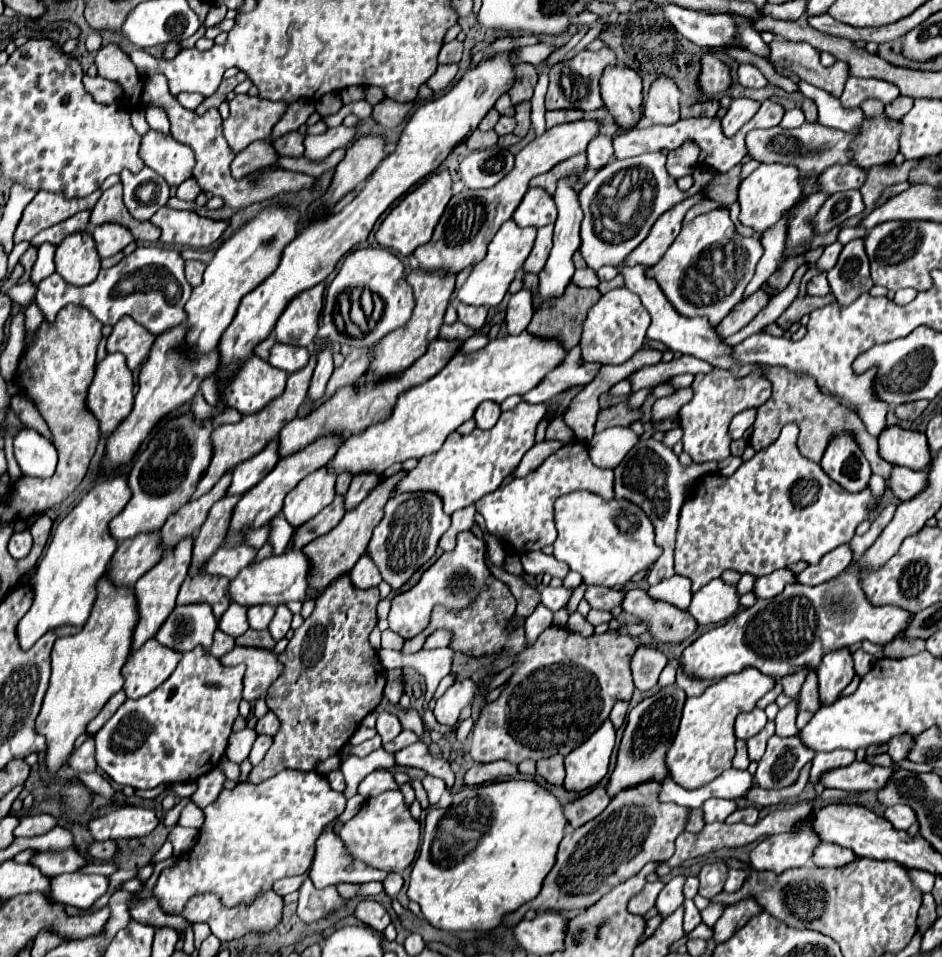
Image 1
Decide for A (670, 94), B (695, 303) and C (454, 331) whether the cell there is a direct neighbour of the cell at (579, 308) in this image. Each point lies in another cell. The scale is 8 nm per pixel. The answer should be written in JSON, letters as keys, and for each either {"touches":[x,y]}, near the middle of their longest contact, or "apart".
{"A":"apart","B":"apart","C":"apart"}

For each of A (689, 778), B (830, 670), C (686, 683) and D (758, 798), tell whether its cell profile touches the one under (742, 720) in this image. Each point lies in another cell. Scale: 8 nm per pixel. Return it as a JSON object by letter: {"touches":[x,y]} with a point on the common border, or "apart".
{"A":{"touches":[735,718]},"B":"apart","C":"apart","D":"apart"}

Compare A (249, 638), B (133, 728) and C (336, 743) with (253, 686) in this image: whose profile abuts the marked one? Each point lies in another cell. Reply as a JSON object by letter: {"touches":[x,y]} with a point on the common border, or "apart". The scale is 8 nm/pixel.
{"A":{"touches":[253,647]},"B":{"touches":[243,674]},"C":{"touches":[277,676]}}

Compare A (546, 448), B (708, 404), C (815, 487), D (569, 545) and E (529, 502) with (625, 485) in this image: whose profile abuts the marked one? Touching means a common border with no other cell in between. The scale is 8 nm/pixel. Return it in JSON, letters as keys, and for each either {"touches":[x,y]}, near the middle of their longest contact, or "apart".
{"A":"apart","B":{"touches":[706,462]},"C":{"touches":[676,538]},"D":{"touches":[651,523]},"E":{"touches":[613,483]}}

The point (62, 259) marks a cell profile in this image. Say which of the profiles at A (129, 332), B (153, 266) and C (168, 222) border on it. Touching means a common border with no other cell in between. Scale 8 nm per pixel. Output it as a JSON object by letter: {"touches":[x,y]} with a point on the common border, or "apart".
{"A":"apart","B":{"touches":[77,285]},"C":"apart"}

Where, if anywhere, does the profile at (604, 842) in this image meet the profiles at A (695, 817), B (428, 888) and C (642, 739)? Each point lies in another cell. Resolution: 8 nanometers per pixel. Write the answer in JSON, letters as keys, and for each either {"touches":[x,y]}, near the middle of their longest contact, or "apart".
{"A":{"touches":[686,819]},"B":{"touches":[542,882]},"C":{"touches":[634,785]}}

